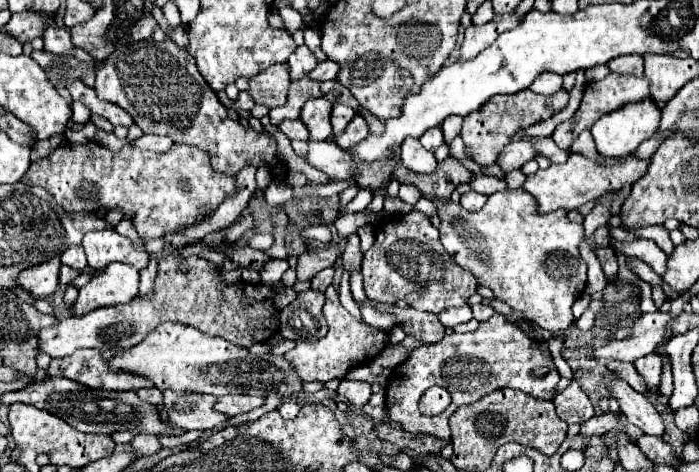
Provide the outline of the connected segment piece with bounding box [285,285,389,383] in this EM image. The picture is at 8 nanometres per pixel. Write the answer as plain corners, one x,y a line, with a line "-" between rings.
331,285
325,291
325,297
327,297
327,303
323,307
323,315
327,319
329,333
323,339
297,340
295,347
285,353
285,359
293,365
295,373
301,377
303,383
311,383
311,381
325,383
329,379
341,379
347,375
351,367
369,363
379,351
383,351
385,345
389,345
387,331
371,327
361,319
355,319
347,309
343,309
343,305
339,303
335,285

